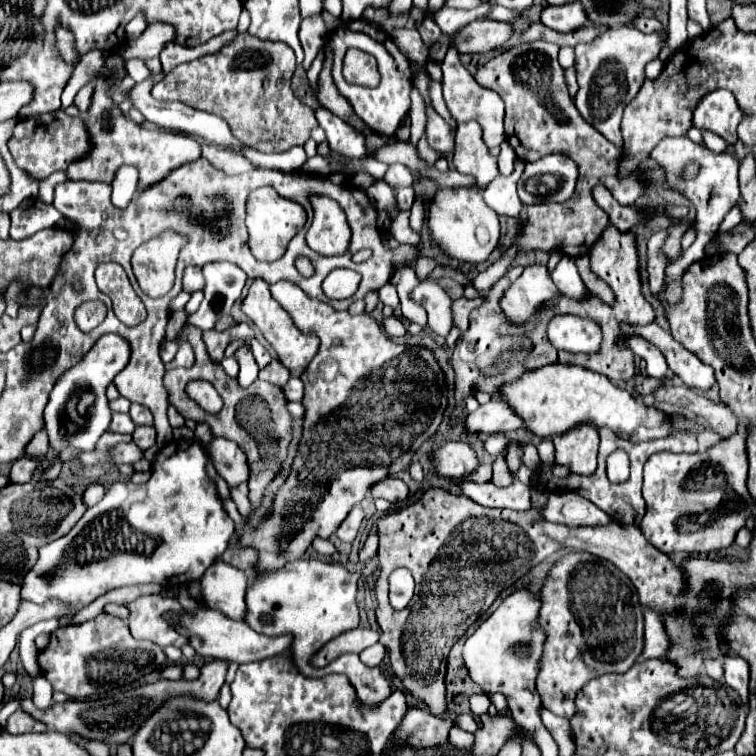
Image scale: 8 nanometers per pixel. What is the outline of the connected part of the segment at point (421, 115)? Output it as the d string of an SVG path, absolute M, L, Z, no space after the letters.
M412 88L412 108L410 108L410 120L412 120L412 130L410 130L410 144L416 144L426 126L426 104L422 96L418 94L416 88Z

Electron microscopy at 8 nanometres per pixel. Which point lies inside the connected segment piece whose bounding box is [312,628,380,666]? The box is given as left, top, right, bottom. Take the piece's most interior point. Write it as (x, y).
(356, 640)

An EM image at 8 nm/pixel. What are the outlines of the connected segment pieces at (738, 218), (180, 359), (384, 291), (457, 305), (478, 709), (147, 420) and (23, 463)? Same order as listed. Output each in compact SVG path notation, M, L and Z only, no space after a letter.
M738 206L734 207L719 226L719 231L727 232L742 222L742 215Z
M180 344L180 350L178 350L176 358L174 358L174 364L176 366L192 366L194 364L194 352L192 352L192 348L188 344Z
M390 283L385 284L378 290L379 294L379 301L384 306L390 306L394 310L399 306L399 297L397 294L397 291L394 286L392 286Z
M458 298L452 304L452 316L454 316L454 324L464 332L468 328L468 316L474 308L478 308L484 302L484 298L476 298L476 300L468 300L468 298Z
M484 692L470 696L470 708L472 708L472 712L476 716L482 716L488 710L488 706L490 706L490 700L488 700L488 696Z
M132 404L130 406L130 416L134 418L136 426L152 426L154 424L154 416L152 416L150 410L146 410L146 406Z
M20 458L14 462L12 470L10 470L10 482L18 482L18 484L24 484L24 482L30 482L32 480L32 474L36 472L36 468L40 466L40 460L32 460L32 458Z

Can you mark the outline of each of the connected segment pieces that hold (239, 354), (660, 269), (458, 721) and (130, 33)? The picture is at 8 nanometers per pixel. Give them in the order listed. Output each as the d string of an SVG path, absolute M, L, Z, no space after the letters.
M238 348L236 350L236 358L238 358L238 362L240 362L240 374L238 374L238 384L242 386L242 388L248 388L256 378L258 378L258 364L256 364L256 360L254 360L254 356L252 356L252 352L248 350L248 348Z
M660 230L648 240L648 280L650 280L650 290L654 294L658 294L664 282L664 266L668 260L666 260L666 254L662 252L662 246L666 238L668 234Z
M462 714L458 716L454 721L454 725L466 732L473 734L478 729L475 717L471 714Z
M138 14L138 16L136 16L136 18L126 26L126 36L128 36L128 38L138 38L138 36L144 32L144 28L146 28L144 16Z

